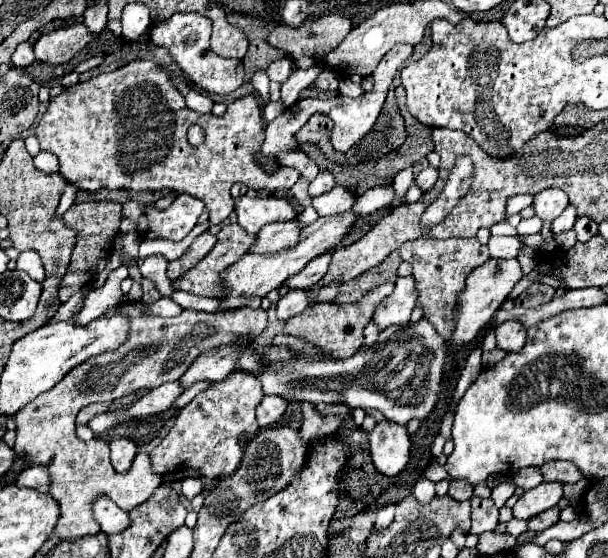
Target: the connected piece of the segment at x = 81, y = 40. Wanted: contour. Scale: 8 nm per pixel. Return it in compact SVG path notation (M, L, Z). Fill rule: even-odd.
M77 23L73 27L55 29L47 35L41 35L41 39L35 43L35 55L39 61L45 61L49 65L63 65L67 63L77 51L81 51L93 35L85 31L83 23Z

